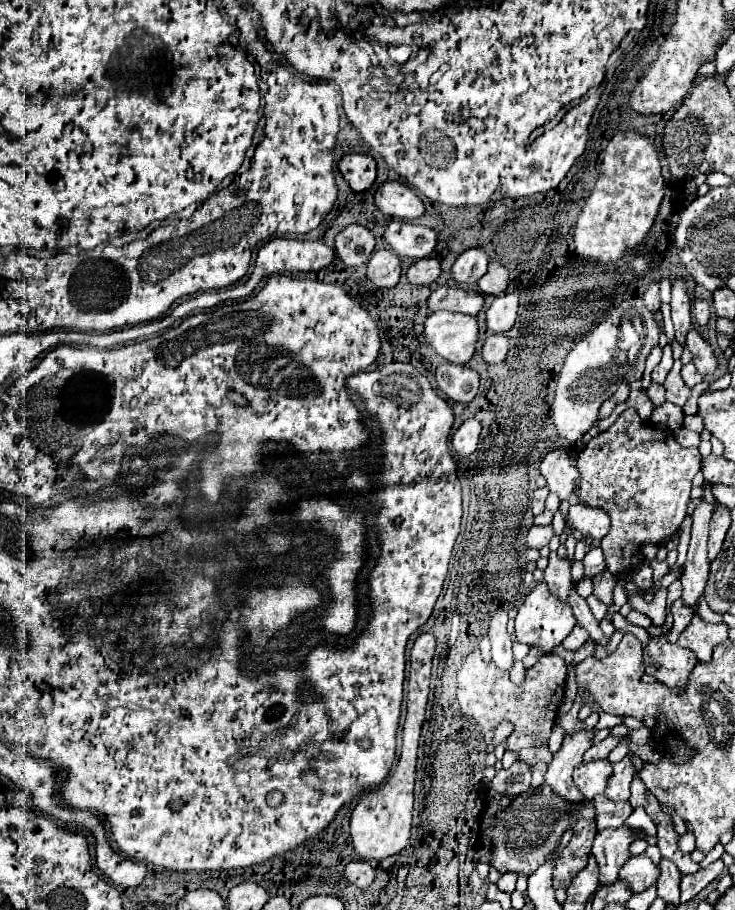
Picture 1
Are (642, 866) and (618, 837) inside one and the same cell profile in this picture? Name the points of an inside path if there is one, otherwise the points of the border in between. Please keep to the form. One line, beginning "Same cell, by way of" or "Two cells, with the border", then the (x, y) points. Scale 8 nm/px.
Two cells, with the border (618, 881), (617, 876), (621, 866), (631, 856)

